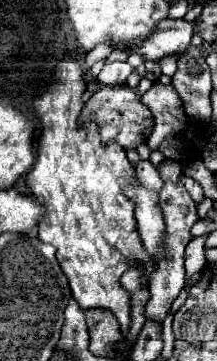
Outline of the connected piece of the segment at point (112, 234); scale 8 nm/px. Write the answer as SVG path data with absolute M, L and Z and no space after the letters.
M66 59L58 65L58 71L54 73L54 79L50 83L50 89L28 105L40 117L42 133L38 139L38 157L34 167L26 175L26 183L32 195L36 195L36 199L46 207L46 213L38 223L38 239L56 247L56 259L62 271L68 275L68 283L74 299L82 309L112 311L120 323L120 333L126 337L130 329L132 303L130 303L130 293L120 283L120 277L128 267L138 265L144 269L142 287L146 289L148 277L154 273L156 263L154 263L154 257L148 257L148 253L144 251L140 235L136 231L134 201L124 195L124 185L136 181L136 173L126 157L126 151L118 147L118 143L108 143L106 147L100 143L100 135L94 123L86 127L78 125L78 117L84 105L82 95L84 95L82 69L76 61Z

